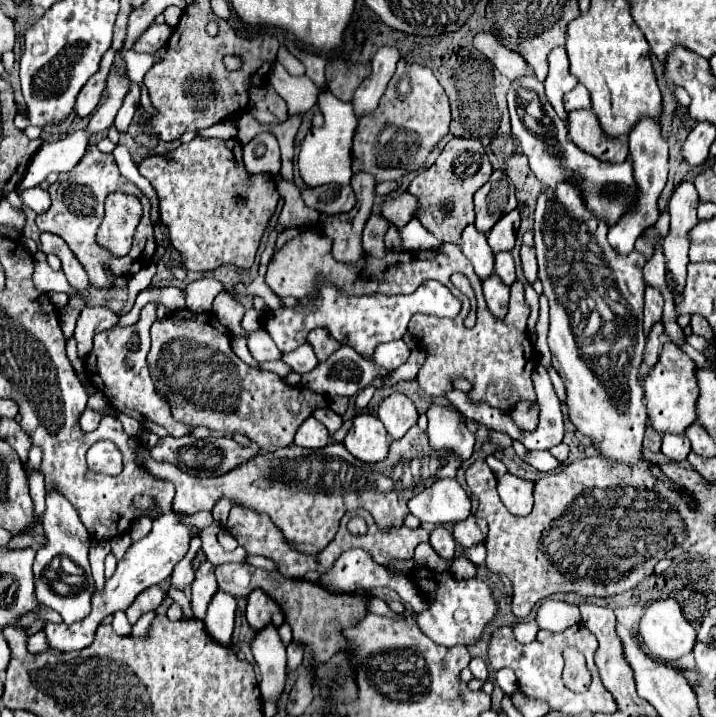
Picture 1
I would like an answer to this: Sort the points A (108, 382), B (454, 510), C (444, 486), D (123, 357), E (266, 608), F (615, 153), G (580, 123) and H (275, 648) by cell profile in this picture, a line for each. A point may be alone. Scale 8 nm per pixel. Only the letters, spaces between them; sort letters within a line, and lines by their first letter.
A D
B C
E
F G
H

